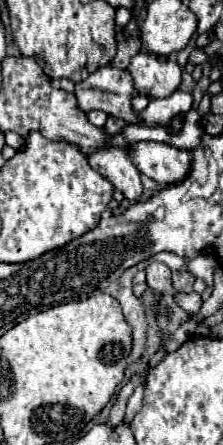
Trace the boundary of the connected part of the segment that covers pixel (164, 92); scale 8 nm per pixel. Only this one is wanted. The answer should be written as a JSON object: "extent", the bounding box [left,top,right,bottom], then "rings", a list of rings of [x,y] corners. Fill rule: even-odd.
{"extent":[129,53,181,97],"rings":[[[137,53],[131,59],[129,73],[135,81],[135,91],[151,97],[169,97],[181,85],[181,67],[175,57],[161,59],[151,53]]]}

